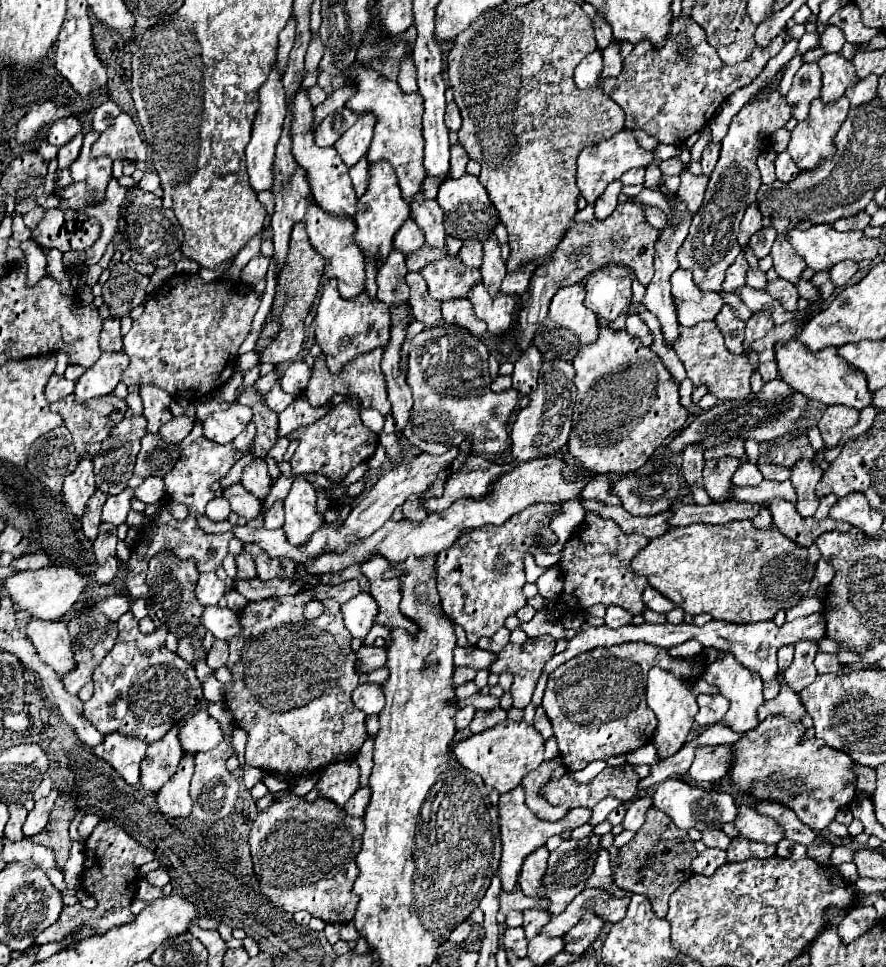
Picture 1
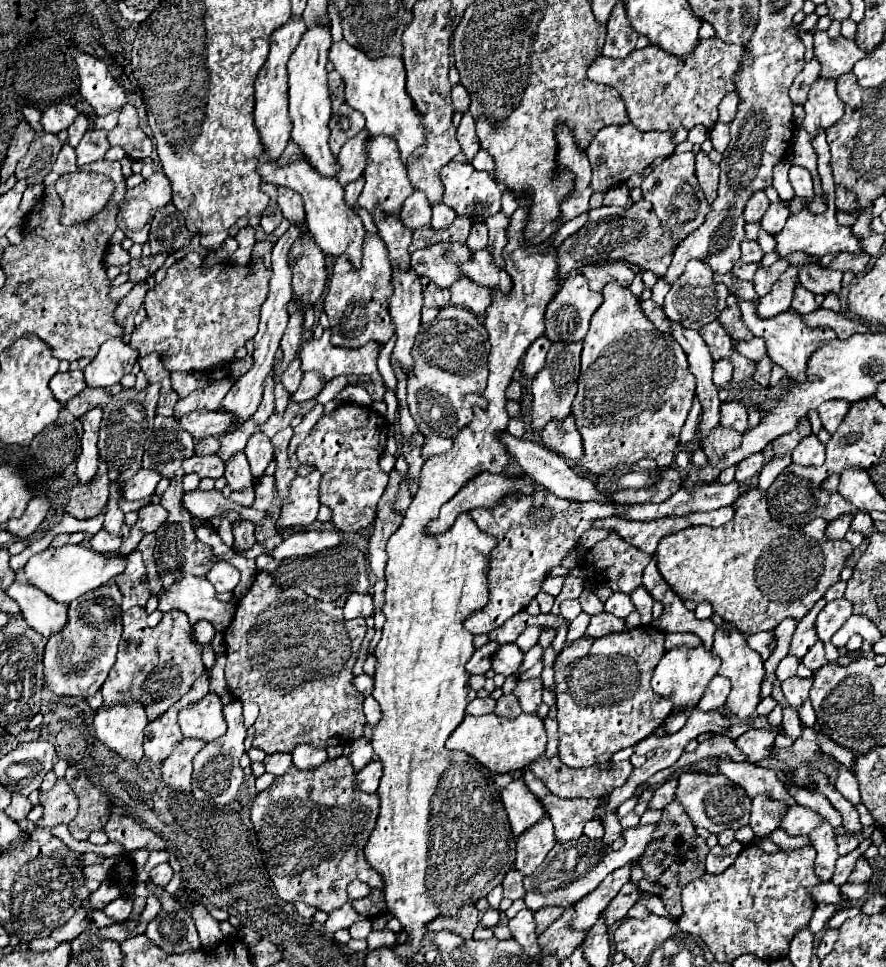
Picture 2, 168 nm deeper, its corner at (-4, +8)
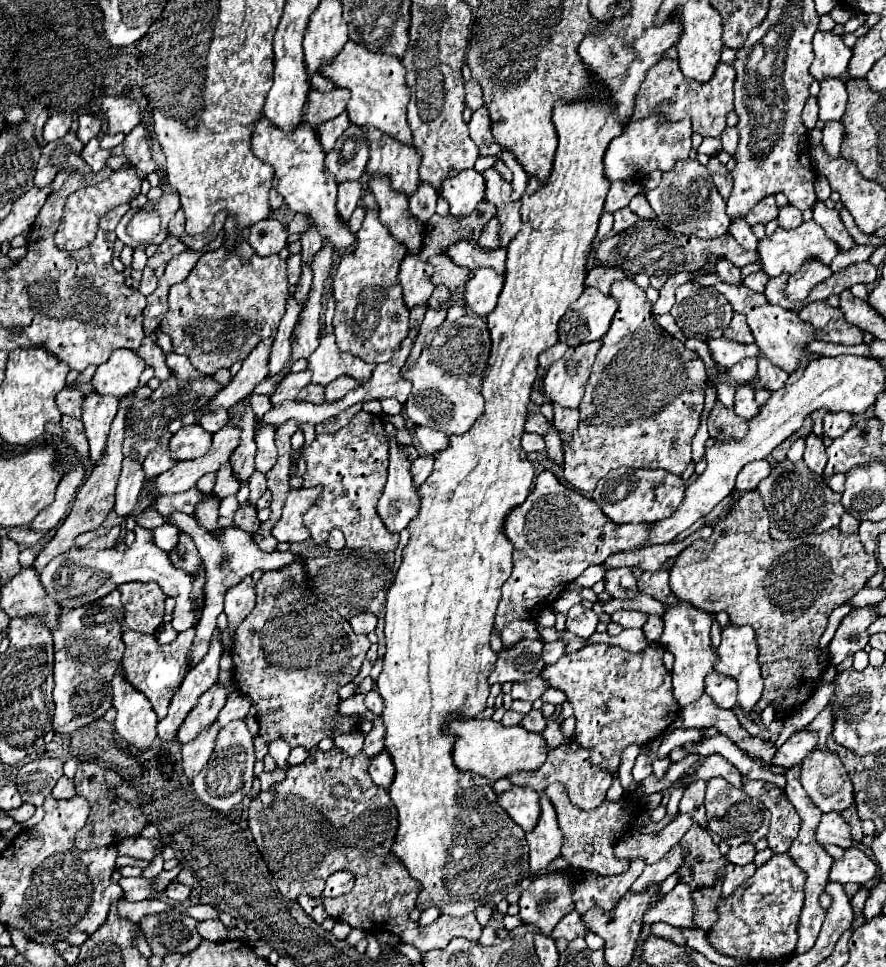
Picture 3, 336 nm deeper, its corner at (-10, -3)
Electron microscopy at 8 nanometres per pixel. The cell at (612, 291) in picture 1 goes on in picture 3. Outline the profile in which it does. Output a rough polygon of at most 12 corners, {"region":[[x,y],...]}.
{"region":[[595,267],[585,285],[607,295],[611,283],[623,279],[617,267]]}

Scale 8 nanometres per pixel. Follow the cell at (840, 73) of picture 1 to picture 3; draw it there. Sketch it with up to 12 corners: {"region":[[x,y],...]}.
{"region":[[817,31],[815,79],[847,71],[851,49],[841,37]]}

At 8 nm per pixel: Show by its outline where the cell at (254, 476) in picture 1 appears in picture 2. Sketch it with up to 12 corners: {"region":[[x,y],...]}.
{"region":[[253,434],[245,456],[253,478],[265,474],[273,460],[273,446],[267,436]]}

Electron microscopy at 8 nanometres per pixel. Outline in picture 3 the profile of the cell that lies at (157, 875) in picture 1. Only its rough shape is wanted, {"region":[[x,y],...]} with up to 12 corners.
{"region":[[169,883],[165,895],[177,903],[189,899],[191,887]]}

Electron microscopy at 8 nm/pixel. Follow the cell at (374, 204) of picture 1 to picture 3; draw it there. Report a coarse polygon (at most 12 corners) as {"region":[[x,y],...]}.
{"region":[[375,127],[367,175],[383,173],[395,191],[419,185],[421,153]]}

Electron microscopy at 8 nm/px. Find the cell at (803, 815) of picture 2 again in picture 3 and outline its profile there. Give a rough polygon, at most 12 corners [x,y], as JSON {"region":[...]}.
{"region":[[835,811],[823,815],[815,837],[821,845],[853,845],[849,823]]}

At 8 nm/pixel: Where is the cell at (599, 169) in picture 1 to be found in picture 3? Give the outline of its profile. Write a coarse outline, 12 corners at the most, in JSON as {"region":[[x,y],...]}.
{"region":[[691,119],[631,121],[605,155],[613,181],[689,157]]}

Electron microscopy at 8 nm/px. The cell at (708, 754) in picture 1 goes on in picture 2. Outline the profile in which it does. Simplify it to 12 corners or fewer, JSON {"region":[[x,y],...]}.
{"region":[[749,730],[735,738],[747,762],[769,756],[775,742],[771,730]]}

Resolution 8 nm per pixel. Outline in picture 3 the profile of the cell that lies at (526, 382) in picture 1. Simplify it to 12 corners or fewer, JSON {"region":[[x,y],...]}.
{"region":[[555,343],[539,355],[539,367],[549,369],[567,351],[567,343]]}

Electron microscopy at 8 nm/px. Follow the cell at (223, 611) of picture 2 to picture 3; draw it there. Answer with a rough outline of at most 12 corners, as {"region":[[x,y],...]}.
{"region":[[135,527],[125,551],[71,549],[41,573],[65,611],[123,583],[155,581],[193,627],[191,575]]}

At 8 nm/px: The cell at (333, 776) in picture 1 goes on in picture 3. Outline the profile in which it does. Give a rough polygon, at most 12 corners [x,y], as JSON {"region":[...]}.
{"region":[[375,717],[363,751],[367,757],[381,753],[385,725]]}

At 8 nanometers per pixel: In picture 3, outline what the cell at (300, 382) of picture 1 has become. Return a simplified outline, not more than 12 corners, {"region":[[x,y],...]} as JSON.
{"region":[[311,371],[289,373],[269,397],[271,405],[295,399],[311,381]]}

